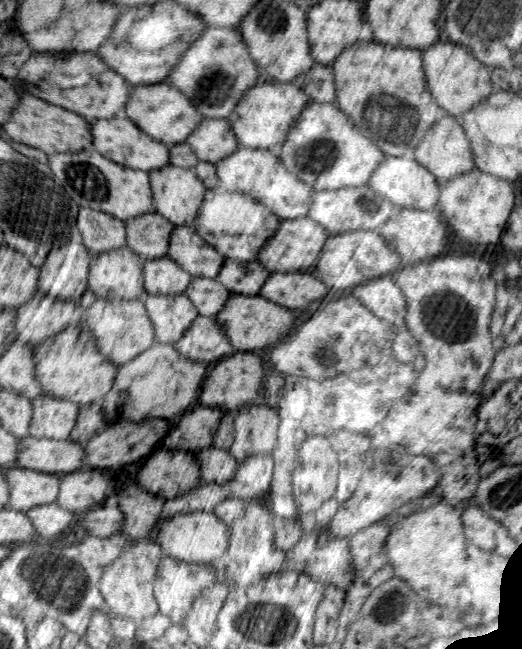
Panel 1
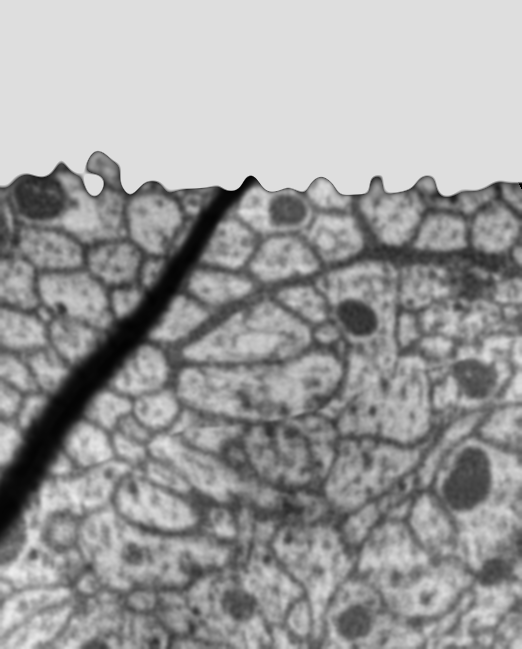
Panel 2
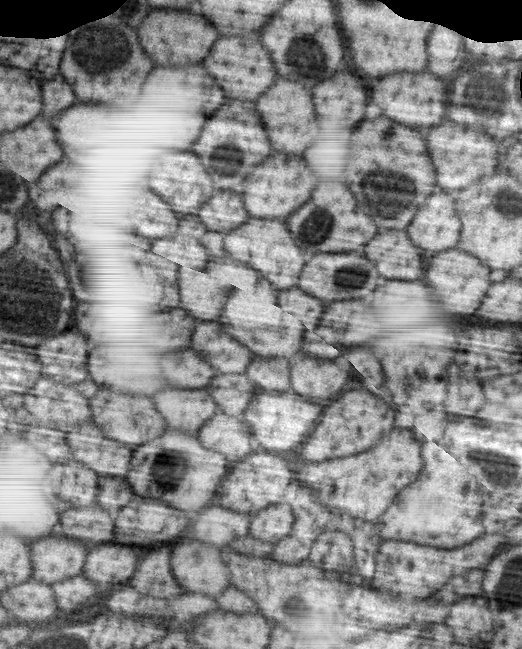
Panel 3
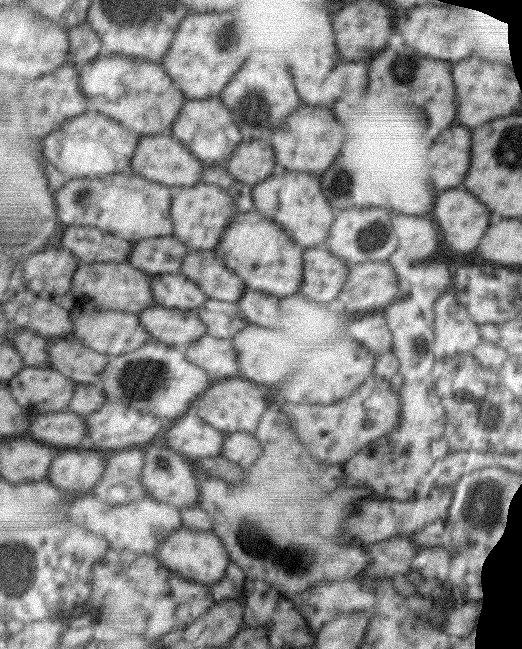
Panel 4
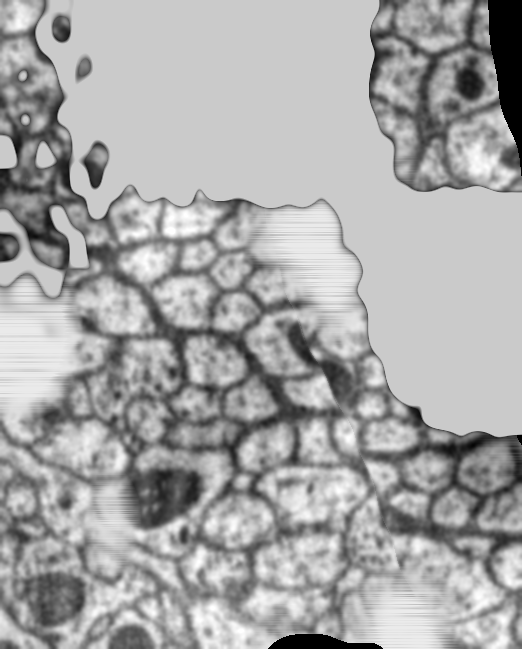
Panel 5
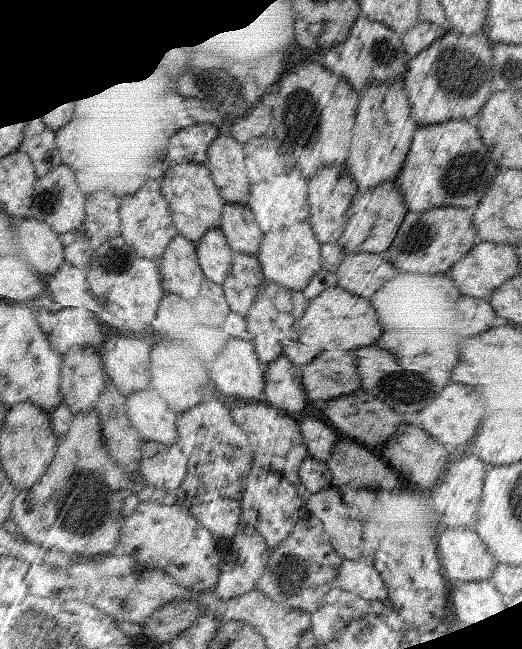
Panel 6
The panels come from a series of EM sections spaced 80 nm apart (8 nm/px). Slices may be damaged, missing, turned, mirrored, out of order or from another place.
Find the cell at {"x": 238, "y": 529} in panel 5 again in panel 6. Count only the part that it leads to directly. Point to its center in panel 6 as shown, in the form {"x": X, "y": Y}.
{"x": 27, "y": 446}

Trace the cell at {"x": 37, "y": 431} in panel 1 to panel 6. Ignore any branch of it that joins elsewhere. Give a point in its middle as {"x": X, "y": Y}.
{"x": 56, "y": 201}

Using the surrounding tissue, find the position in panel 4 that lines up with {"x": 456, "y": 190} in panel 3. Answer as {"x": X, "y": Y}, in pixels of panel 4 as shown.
{"x": 468, "y": 128}

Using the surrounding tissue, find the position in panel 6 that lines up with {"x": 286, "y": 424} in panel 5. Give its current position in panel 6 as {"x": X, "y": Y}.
{"x": 89, "y": 336}

